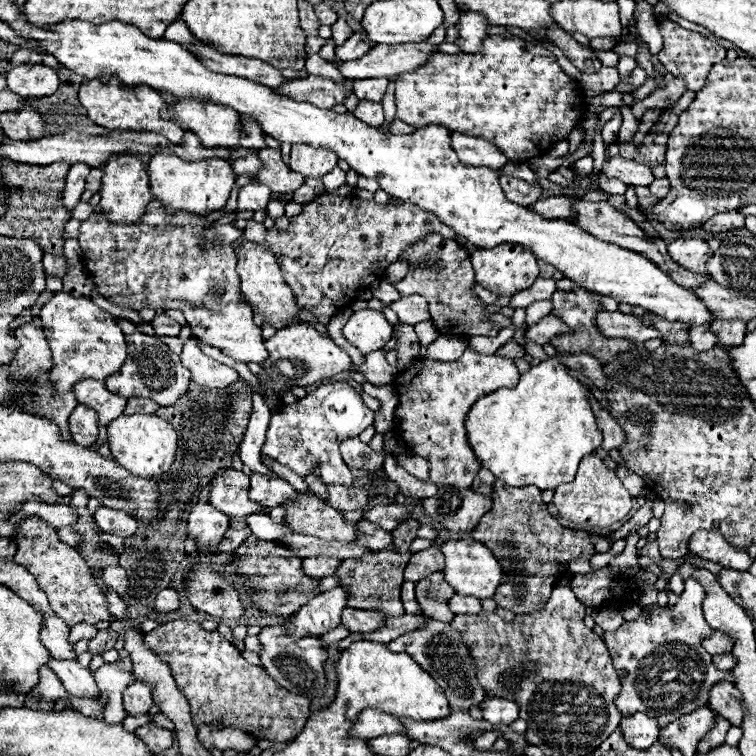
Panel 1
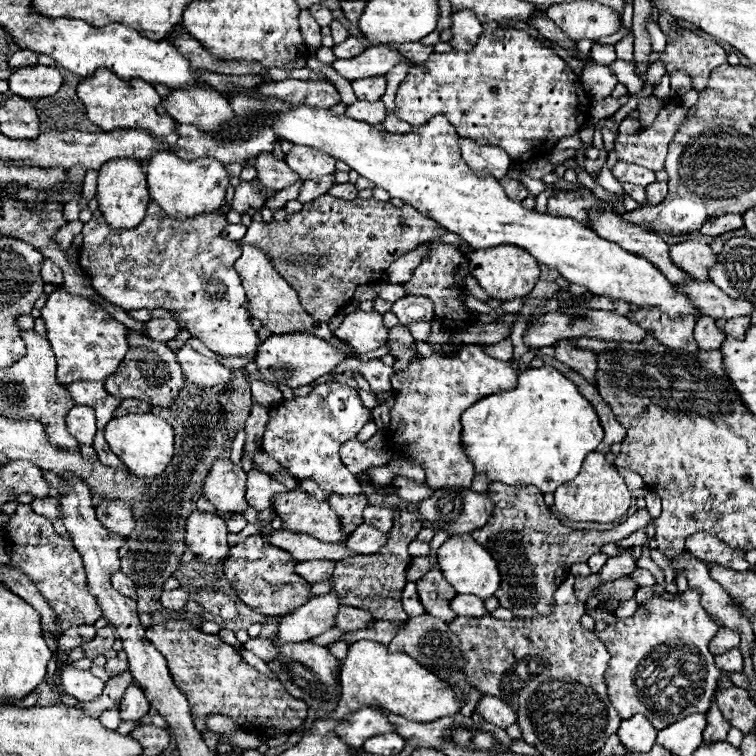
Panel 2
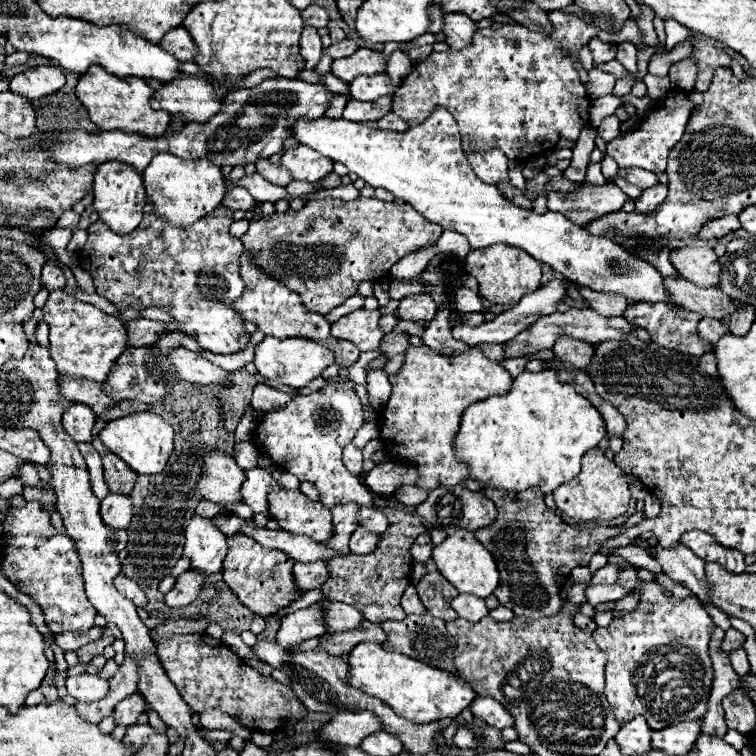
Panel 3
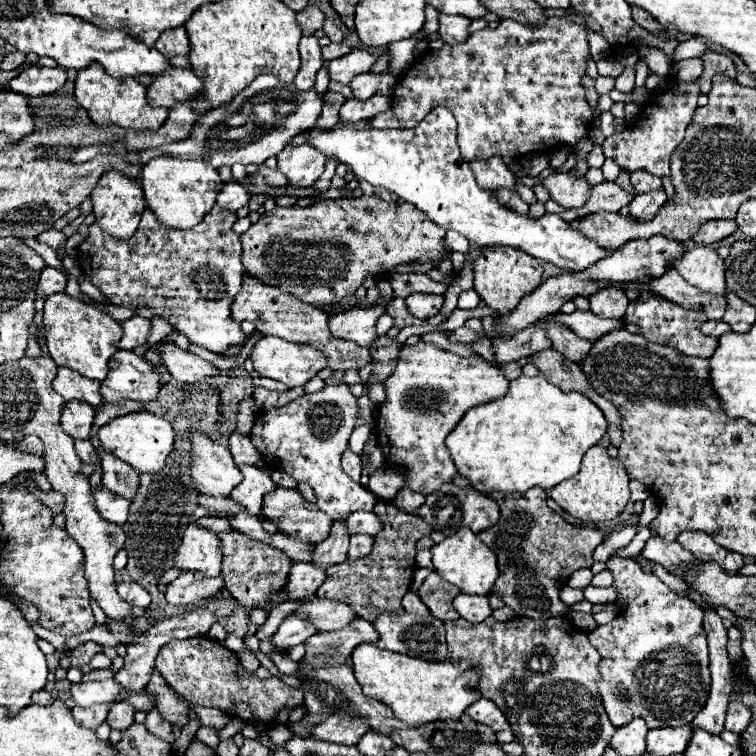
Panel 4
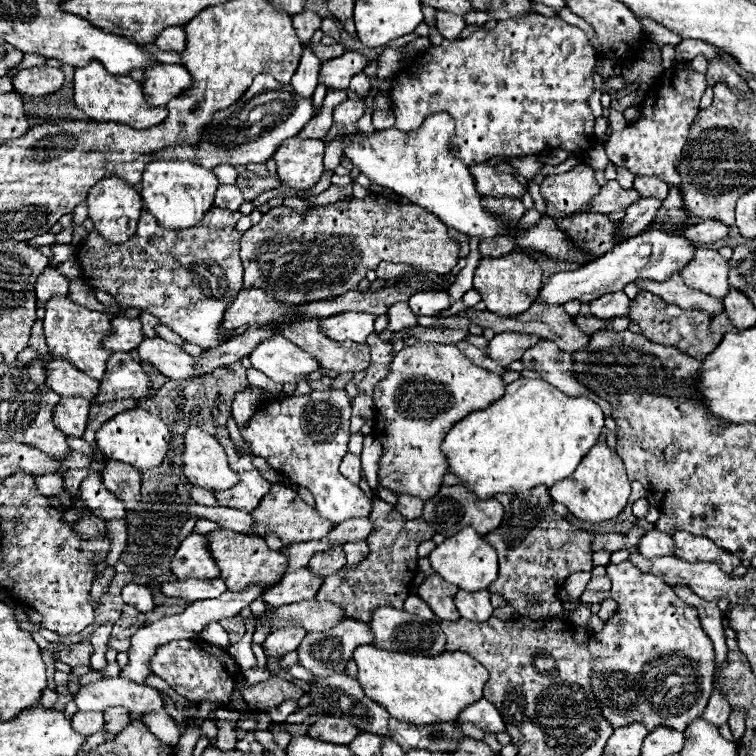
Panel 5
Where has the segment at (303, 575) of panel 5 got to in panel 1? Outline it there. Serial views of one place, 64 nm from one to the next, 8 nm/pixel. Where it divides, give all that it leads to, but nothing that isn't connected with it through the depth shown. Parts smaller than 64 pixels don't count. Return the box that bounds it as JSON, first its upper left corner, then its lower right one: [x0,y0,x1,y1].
[302,556,340,580]

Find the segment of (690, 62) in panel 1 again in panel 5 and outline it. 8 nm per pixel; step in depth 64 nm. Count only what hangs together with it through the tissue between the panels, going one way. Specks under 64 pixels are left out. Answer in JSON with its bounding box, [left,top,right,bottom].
[706,60,754,96]

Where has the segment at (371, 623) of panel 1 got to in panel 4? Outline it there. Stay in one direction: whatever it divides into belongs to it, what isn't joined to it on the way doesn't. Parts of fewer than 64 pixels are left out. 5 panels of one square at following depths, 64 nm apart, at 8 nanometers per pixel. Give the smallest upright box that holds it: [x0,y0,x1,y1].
[292,598,356,632]

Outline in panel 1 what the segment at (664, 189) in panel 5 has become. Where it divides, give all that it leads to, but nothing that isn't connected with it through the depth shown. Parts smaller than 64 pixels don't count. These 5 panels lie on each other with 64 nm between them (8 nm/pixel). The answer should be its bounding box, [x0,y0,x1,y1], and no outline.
[602,156,654,186]

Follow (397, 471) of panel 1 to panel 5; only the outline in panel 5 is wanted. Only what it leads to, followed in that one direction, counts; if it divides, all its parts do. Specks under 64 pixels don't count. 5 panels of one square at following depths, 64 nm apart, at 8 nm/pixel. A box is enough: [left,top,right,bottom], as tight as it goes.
[396,496,424,520]

